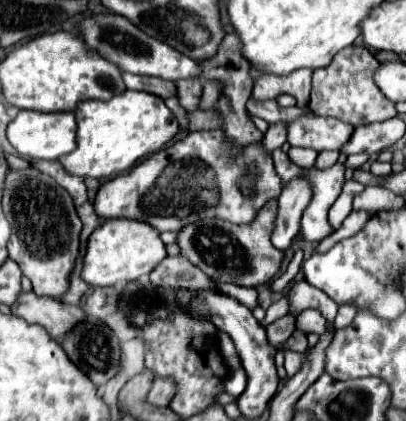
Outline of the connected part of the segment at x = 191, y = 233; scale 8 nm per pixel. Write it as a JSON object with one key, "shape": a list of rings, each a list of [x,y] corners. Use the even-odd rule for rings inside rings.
{"shape":[[[273,200],[257,212],[251,224],[233,224],[221,218],[203,218],[199,222],[187,224],[183,230],[177,232],[181,256],[185,256],[191,264],[201,268],[213,280],[257,288],[275,276],[283,260],[283,252],[277,250],[269,240],[275,216],[277,208]]]}

